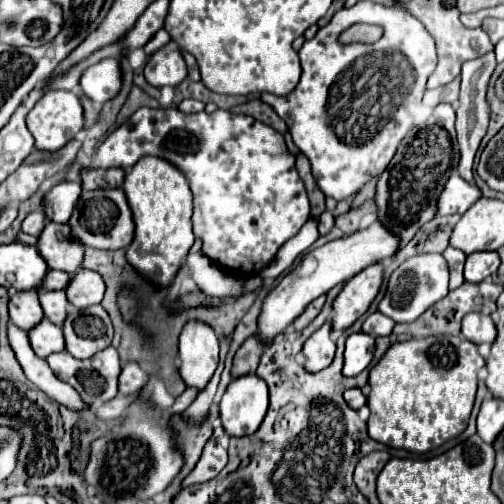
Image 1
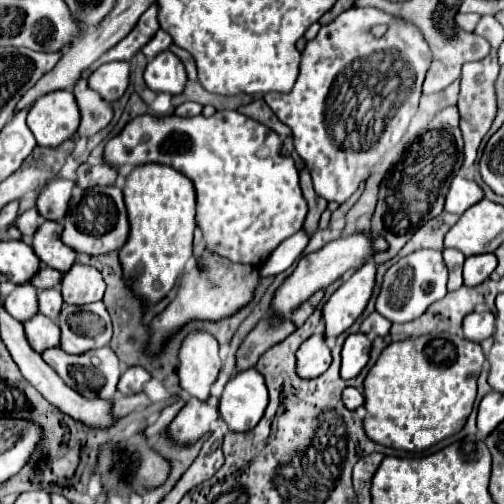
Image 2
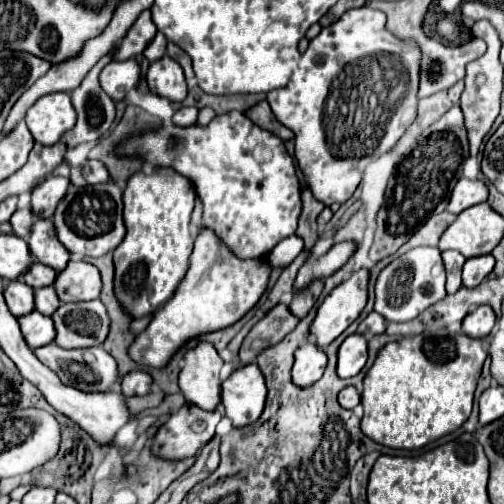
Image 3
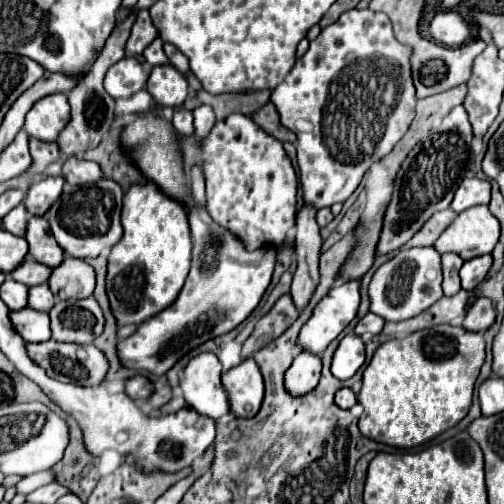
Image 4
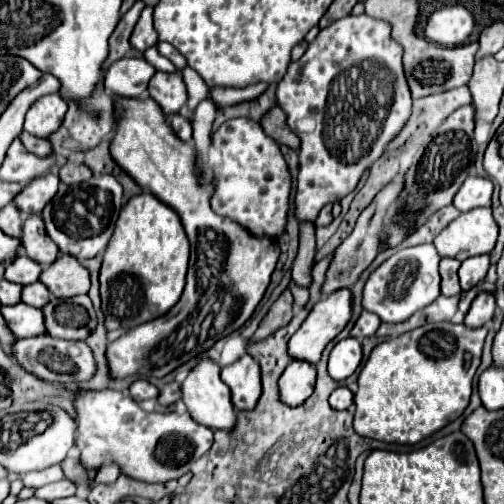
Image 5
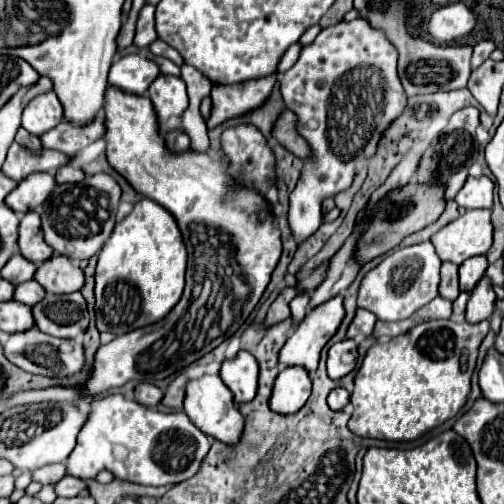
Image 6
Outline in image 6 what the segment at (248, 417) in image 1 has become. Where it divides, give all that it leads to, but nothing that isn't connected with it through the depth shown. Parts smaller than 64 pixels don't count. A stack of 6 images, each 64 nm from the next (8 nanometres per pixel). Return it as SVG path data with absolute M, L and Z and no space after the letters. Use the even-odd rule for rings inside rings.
M240 350L236 358L222 362L220 378L230 388L236 404L252 400L252 396L256 396L256 380L258 380L256 358L250 352Z

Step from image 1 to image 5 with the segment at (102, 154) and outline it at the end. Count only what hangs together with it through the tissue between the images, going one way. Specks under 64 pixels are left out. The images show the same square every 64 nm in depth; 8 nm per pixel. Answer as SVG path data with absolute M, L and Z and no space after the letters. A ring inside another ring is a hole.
M234 118L224 122L218 132L212 138L212 144L216 150L222 154L222 166L214 166L214 196L212 196L212 208L220 216L228 216L236 220L238 224L244 224L250 232L256 234L268 234L268 236L278 236L284 230L286 216L288 216L288 206L290 206L290 172L288 166L282 158L282 152L276 142L272 142L270 136L264 134L262 126L252 124L250 120L244 118Z

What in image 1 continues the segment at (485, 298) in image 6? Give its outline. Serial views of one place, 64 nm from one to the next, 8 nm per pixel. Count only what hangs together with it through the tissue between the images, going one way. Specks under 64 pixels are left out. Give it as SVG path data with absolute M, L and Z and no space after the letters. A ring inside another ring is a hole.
M470 312L470 314L464 316L464 320L462 320L462 334L464 334L470 342L474 342L474 344L494 342L494 338L496 338L496 326L494 326L490 314Z

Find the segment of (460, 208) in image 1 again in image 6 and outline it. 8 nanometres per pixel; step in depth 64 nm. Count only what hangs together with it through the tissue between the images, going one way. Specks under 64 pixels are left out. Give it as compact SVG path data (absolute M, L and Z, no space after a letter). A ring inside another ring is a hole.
M468 176L466 184L462 186L462 190L458 192L458 196L454 198L462 208L492 208L492 190L494 184L488 176L480 176L480 178L472 178Z

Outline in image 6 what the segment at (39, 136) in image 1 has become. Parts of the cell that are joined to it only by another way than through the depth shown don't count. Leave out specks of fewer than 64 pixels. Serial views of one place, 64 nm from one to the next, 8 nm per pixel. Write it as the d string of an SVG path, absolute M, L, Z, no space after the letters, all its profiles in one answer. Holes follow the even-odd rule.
M44 92L32 98L22 114L22 126L36 136L48 132L60 122L62 122L62 108L54 92Z

